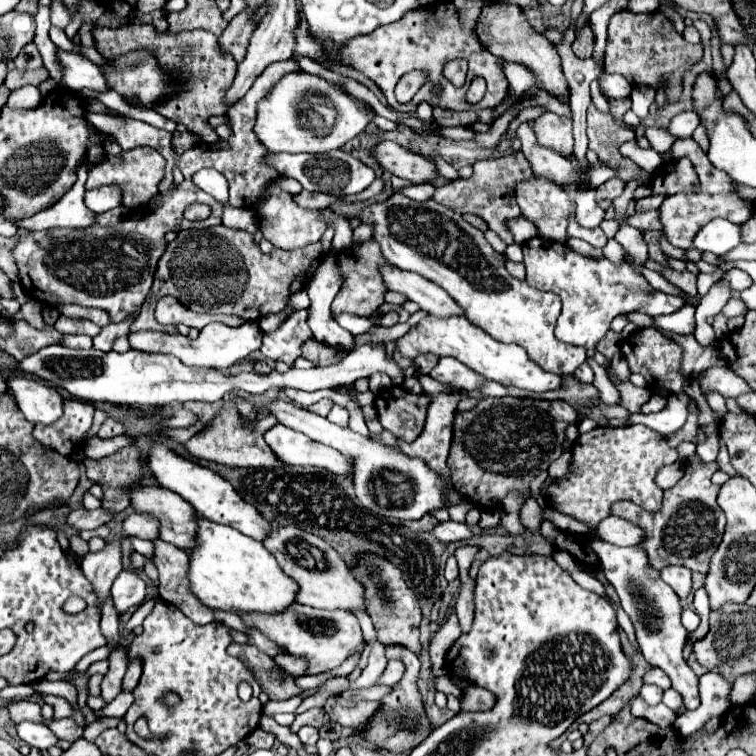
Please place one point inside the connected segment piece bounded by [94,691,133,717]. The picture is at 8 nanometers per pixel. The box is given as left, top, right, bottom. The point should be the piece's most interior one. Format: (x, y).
(118, 707)

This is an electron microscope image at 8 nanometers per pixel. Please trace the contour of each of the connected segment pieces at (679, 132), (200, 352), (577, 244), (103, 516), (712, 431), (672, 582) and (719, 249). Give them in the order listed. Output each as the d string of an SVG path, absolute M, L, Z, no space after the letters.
M683 111L679 115L675 115L669 123L669 133L677 139L687 139L693 135L693 131L699 127L699 119L693 111Z
M245 321L241 327L227 327L223 323L209 323L201 333L199 339L191 341L183 335L167 335L159 331L141 331L141 333L129 333L129 345L137 351L147 353L169 353L179 357L185 365L193 367L213 367L213 369L227 369L237 361L243 361L249 353L257 351L261 347L263 331L259 327L259 321Z
M569 239L567 241L567 247L571 247L575 253L581 253L581 255L587 255L587 257L593 257L593 259L601 259L601 249L595 249L591 247L587 241L581 241L581 239Z
M77 509L71 511L67 515L67 525L75 531L85 531L85 529L97 529L99 525L107 523L113 515L109 515L107 511L95 509L95 511L87 511L87 509Z
M719 423L707 425L707 427L703 427L703 431L705 431L707 439L705 439L705 443L701 443L697 447L697 455L699 455L699 459L703 459L703 463L715 461L715 457L719 453Z
M669 565L661 571L661 579L677 593L679 599L685 599L691 593L691 571L685 566Z
M711 219L693 239L693 247L701 251L711 251L715 255L725 255L741 243L741 227L727 219Z

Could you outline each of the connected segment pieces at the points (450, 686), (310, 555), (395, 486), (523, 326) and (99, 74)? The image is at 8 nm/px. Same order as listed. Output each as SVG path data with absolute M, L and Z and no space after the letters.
M443 675L443 677L435 677L435 691L443 691L445 695L449 695L449 693L457 695L457 689L459 689L459 697L461 697L461 687L457 687L447 675Z
M293 525L271 527L269 535L263 539L263 545L275 555L283 573L299 585L299 591L295 595L299 603L319 609L345 609L349 613L353 609L365 609L361 583L357 583L353 575L349 575L349 565L321 537Z
M275 399L267 405L263 405L261 409L265 409L269 415L273 415L277 419L277 423L283 423L289 429L301 431L301 433L313 437L315 441L321 441L323 445L331 445L333 449L341 451L343 455L357 459L355 469L353 469L355 493L361 499L361 503L367 509L375 511L377 515L411 521L411 519L421 519L431 509L445 505L443 493L445 493L447 483L441 481L433 471L429 471L429 467L421 459L407 457L393 447L377 443L371 437L363 437L359 433L353 433L351 429L343 429L343 427L327 421L325 417L319 417L317 413L303 409L301 405L297 405L289 399L287 401Z
M393 193L387 201L361 209L355 219L373 227L373 241L381 247L389 263L437 283L459 303L473 325L501 343L525 347L529 359L543 371L557 375L573 373L585 363L587 355L583 347L561 343L553 335L555 319L561 313L559 295L539 291L511 277L505 269L505 257L487 243L481 229L467 223L459 213L433 203L433 199L419 203L401 193Z
M57 49L57 57L63 67L65 83L71 89L93 91L93 93L107 93L109 91L109 85L105 81L105 73L101 71L101 67L97 67L89 59L75 55L75 53L61 51L61 49Z

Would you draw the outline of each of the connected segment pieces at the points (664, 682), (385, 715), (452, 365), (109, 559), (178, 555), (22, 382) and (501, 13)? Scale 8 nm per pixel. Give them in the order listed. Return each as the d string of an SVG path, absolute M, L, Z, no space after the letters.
M651 667L647 673L645 673L645 677L643 677L643 683L647 683L647 685L656 685L663 690L669 689L671 687L671 681L665 673L661 669L655 669L655 667Z
M387 645L385 655L387 655L387 659L403 661L407 671L405 671L403 679L395 685L395 689L389 693L389 697L383 699L383 707L373 715L371 723L367 725L367 731L361 737L373 741L379 749L389 749L393 753L401 753L405 749L415 747L417 743L421 743L429 735L429 723L427 723L427 717L425 717L421 695L419 695L417 685L415 685L421 663L419 663L419 659L413 651L409 651L407 647L401 647L401 645Z
M441 357L429 375L441 383L455 383L459 387L467 387L473 397L479 397L481 387L489 381L487 377L465 367L461 361L453 359L453 357Z
M119 541L109 543L99 553L89 553L87 557L83 557L81 559L81 571L89 579L89 583L93 585L97 599L99 599L99 607L103 607L103 603L109 597L109 591L111 591L115 577L121 573Z
M153 539L153 547L153 563L159 569L159 595L181 609L193 623L211 623L213 611L197 603L197 597L189 591L189 583L185 583L185 563L189 563L185 551L161 539Z
M21 375L9 381L9 389L13 391L17 407L23 411L27 421L51 425L61 419L63 397L57 393L57 389Z
M499 1L485 3L485 7L481 9L479 19L477 19L477 35L479 35L481 43L487 47L487 51L491 51L493 55L503 57L507 61L523 63L537 75L541 89L567 101L569 89L567 89L567 83L565 83L565 77L561 71L559 53L543 35L539 35L529 25L529 21L525 19L525 15L521 13L521 9L517 5L507 5L507 3L499 3Z

